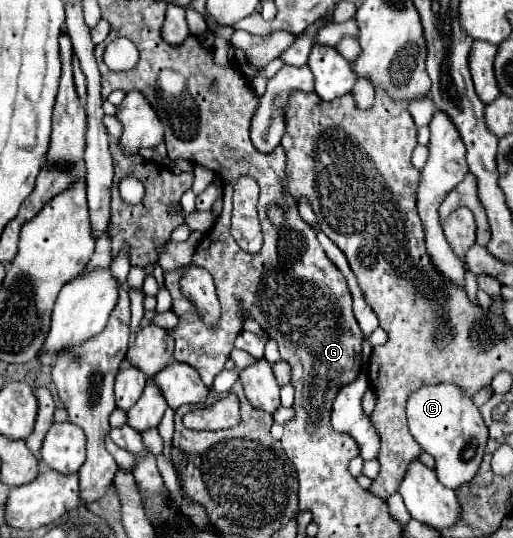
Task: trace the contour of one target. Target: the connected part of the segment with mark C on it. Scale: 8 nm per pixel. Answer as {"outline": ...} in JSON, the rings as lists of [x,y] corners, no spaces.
{"outline":[[[433,384],[411,392],[407,400],[407,424],[413,438],[419,442],[423,452],[435,456],[437,478],[449,488],[467,484],[479,470],[485,444],[489,440],[487,426],[473,398],[463,394],[455,384]]]}

